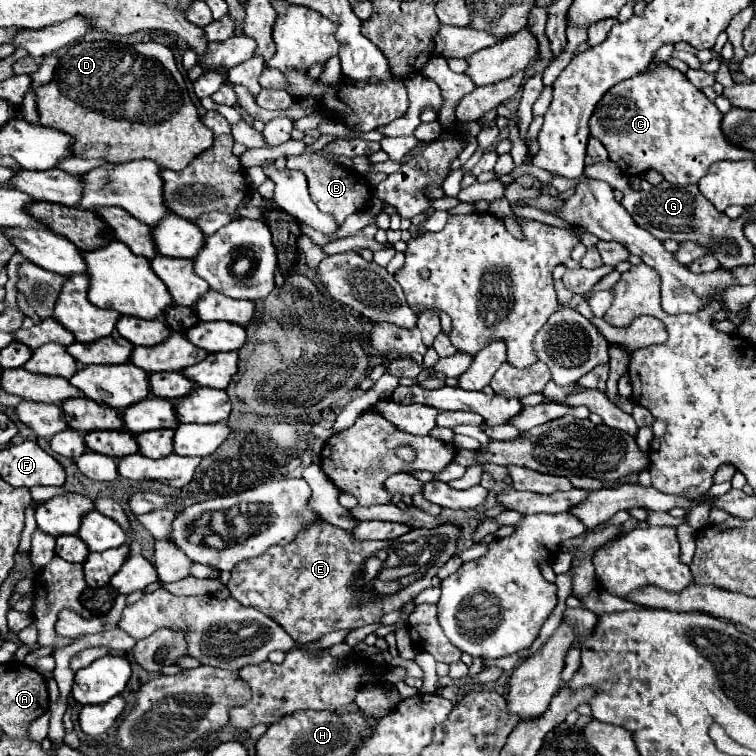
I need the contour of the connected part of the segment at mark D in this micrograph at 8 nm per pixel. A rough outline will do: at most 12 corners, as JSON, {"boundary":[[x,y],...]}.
{"boundary":[[80,42],[38,88],[80,158],[214,144],[170,48]]}

